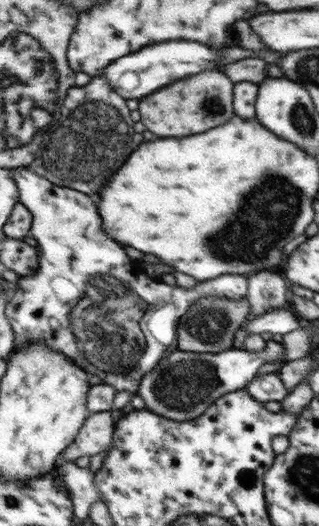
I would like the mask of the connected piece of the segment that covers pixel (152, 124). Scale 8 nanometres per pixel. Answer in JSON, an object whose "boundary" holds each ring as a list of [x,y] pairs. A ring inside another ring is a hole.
{"boundary":[[[200,71],[198,75],[170,83],[168,87],[162,87],[162,91],[154,91],[154,95],[138,101],[140,123],[158,137],[186,137],[202,133],[226,123],[232,117],[232,111],[232,81],[220,71]],[[158,103],[166,117],[158,117]],[[176,113],[186,117],[174,117]]]}

